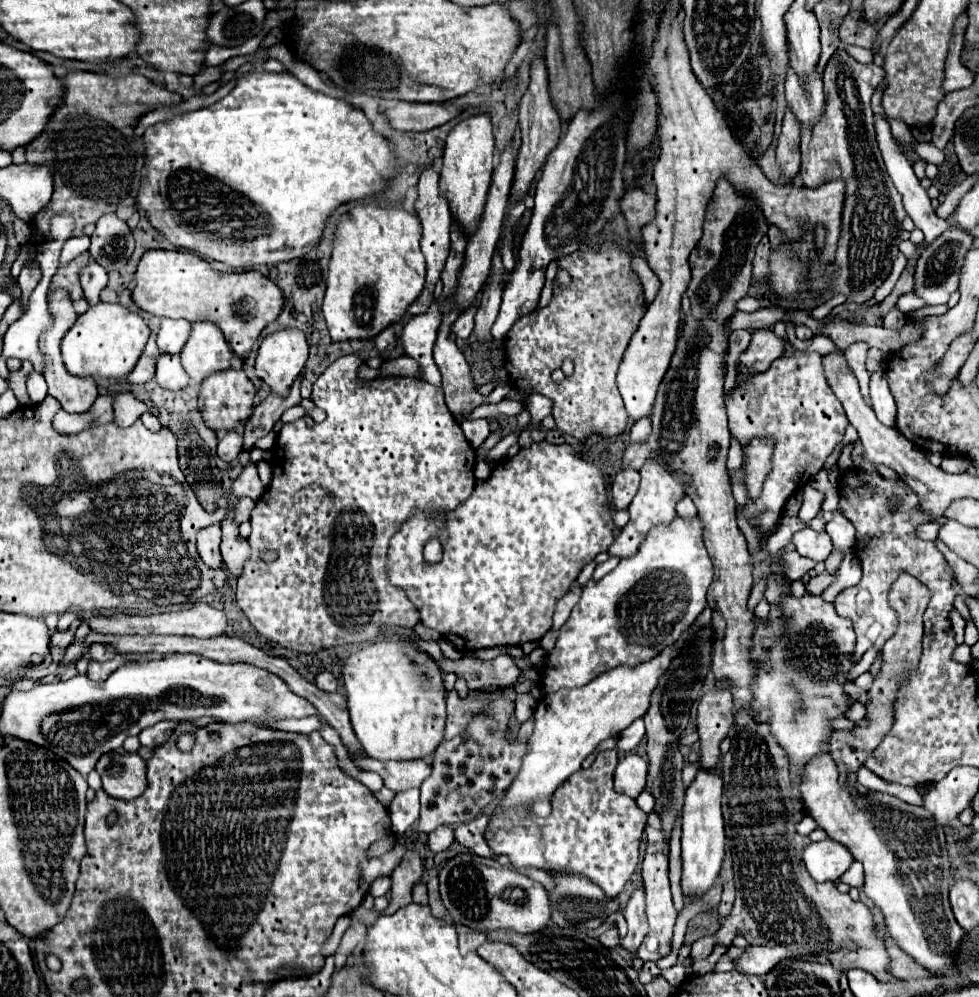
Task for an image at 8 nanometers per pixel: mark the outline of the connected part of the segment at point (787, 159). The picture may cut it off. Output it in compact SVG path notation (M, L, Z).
M787 108L785 118L783 118L783 130L779 136L779 144L777 144L777 162L781 166L781 170L793 180L795 174L799 172L799 122L795 118L795 114L791 112L791 108Z

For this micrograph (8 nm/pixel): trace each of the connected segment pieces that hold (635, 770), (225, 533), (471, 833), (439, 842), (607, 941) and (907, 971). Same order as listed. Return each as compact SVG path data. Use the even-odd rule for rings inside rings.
M629 754L619 760L619 766L615 770L615 792L627 794L629 798L637 798L645 788L645 778L647 762L637 754Z
M229 514L221 522L221 554L227 570L233 576L239 576L243 572L243 564L251 554L249 542L239 534L239 525L234 522L233 514Z
M481 816L481 818L485 820L485 824L475 824L475 826L473 824L463 824L463 826L457 826L457 842L467 846L473 852L479 852L479 856L491 856L491 850L485 844L485 838L483 838L483 832L485 832L489 816Z
M441 826L429 834L429 848L431 852L443 852L455 842L455 828L453 826Z
M609 928L607 932L603 932L601 934L601 944L605 944L607 948L615 948L617 944L619 944L619 940L621 940L621 936L619 936L619 930L617 928Z
M887 944L889 950L889 964L891 968L887 968L895 978L901 980L923 980L927 978L927 970L915 962L907 952L903 952L897 944Z

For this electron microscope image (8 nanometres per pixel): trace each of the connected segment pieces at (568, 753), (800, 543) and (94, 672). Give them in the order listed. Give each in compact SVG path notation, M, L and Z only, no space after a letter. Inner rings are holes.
M707 606L695 620L695 624L681 634L681 638L671 646L659 652L649 662L637 666L617 666L593 682L573 690L557 690L539 700L535 708L535 730L529 738L529 752L523 756L523 766L519 776L513 780L511 788L505 792L499 806L531 806L535 816L551 814L551 796L553 792L577 770L581 770L581 762L597 748L605 738L619 736L627 726L631 726L637 718L643 718L649 710L649 700L653 688L657 686L663 672L669 668L675 656L679 656L681 648L695 636L695 632L712 621L712 609Z
M805 528L805 530L799 530L795 536L793 536L793 544L797 548L797 552L805 558L811 558L815 562L823 562L833 546L831 546L831 538L827 532L815 532L811 528Z
M117 654L117 656L115 656L113 660L109 660L109 662L95 662L95 660L91 660L85 676L87 676L89 680L103 682L103 680L107 680L123 662L125 662L125 660L123 660L121 654Z

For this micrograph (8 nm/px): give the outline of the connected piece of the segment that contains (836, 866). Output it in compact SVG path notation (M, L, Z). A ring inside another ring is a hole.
M827 838L823 842L813 842L803 850L803 862L817 882L839 880L851 866L853 854L839 842Z

